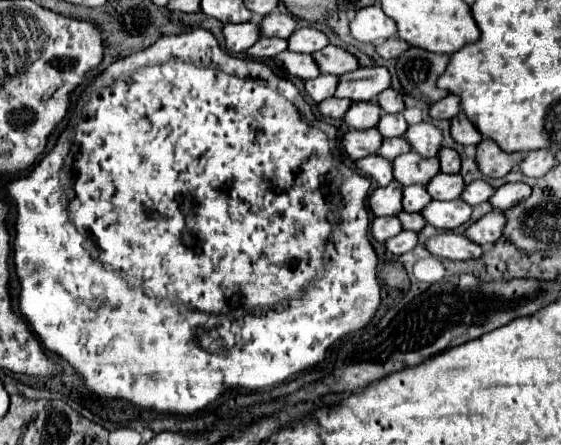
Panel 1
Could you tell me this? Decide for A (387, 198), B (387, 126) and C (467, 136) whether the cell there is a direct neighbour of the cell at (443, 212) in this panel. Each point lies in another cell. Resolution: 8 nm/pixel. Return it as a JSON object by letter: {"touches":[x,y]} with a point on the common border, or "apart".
{"A":"apart","B":"apart","C":"apart"}

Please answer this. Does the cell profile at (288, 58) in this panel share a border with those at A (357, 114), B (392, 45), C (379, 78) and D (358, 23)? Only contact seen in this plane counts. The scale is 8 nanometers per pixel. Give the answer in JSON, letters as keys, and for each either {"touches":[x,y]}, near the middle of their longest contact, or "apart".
{"A":"apart","B":"apart","C":"apart","D":"apart"}

